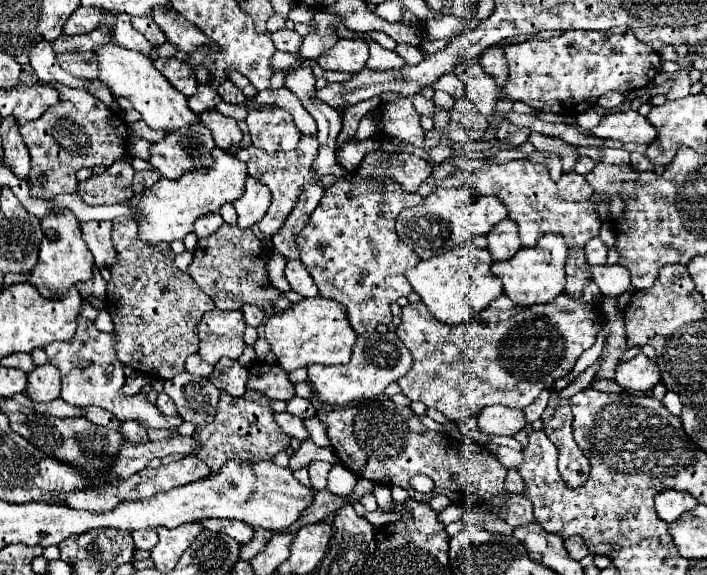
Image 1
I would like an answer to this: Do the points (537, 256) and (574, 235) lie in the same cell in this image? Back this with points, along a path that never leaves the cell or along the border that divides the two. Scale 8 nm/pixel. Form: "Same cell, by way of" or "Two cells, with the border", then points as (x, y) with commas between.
Two cells, with the border (522, 247), (533, 247), (536, 245), (537, 240), (546, 233), (560, 234), (565, 237), (565, 242), (568, 246), (568, 263), (565, 264), (565, 291)

